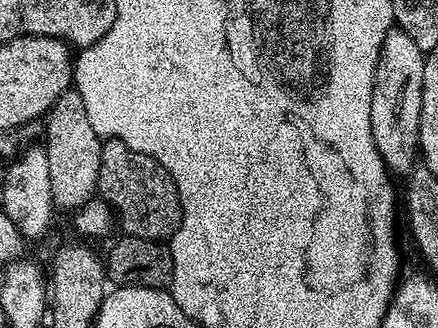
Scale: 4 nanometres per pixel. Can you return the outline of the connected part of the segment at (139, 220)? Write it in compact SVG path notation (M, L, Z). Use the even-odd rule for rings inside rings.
M110 138L101 145L96 189L99 197L111 205L115 221L127 237L164 242L180 232L184 209L174 180L162 164L142 152L134 152L122 140Z

